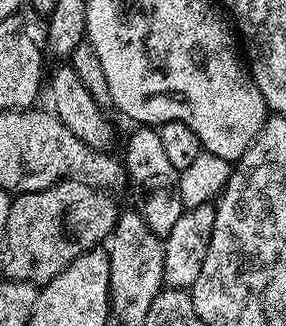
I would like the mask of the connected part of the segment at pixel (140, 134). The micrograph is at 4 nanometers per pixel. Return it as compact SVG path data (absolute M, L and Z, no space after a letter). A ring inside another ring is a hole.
M138 127L134 134L126 141L126 176L129 188L134 188L138 196L136 212L142 216L144 223L157 237L165 238L176 227L176 219L184 212L178 186L179 170L172 167L168 154L164 151L164 143L160 143L158 129L154 127Z

